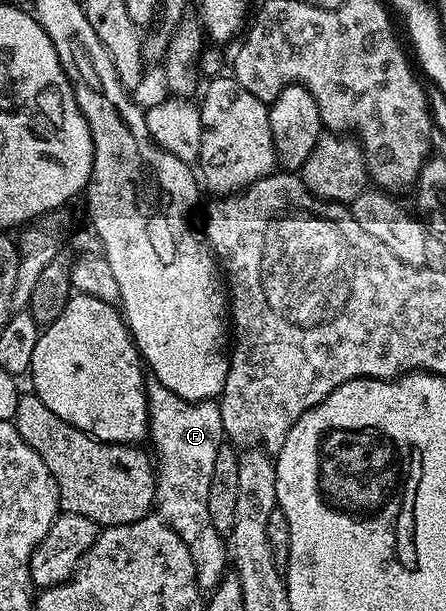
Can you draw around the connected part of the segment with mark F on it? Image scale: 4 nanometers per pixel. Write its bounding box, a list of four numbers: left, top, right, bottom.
[148,382,230,590]

